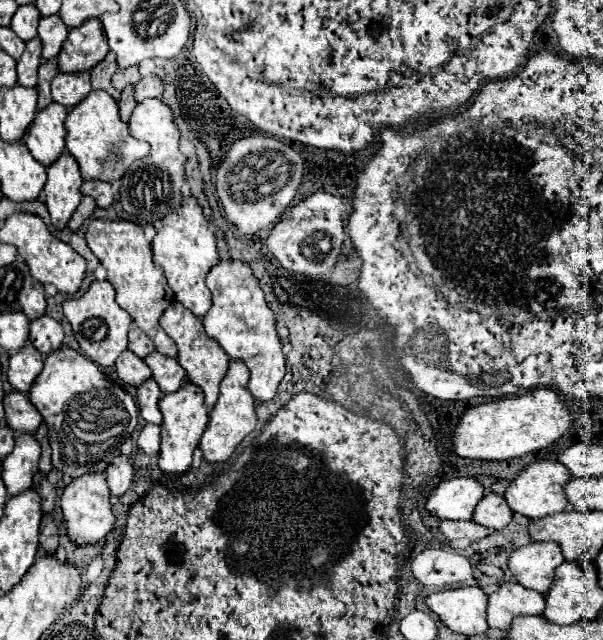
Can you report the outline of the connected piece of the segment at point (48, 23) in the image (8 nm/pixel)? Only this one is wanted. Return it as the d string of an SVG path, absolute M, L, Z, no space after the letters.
M48 16L40 18L38 26L38 38L42 40L42 60L54 60L62 48L62 42L68 36L66 24L60 20L60 16Z

